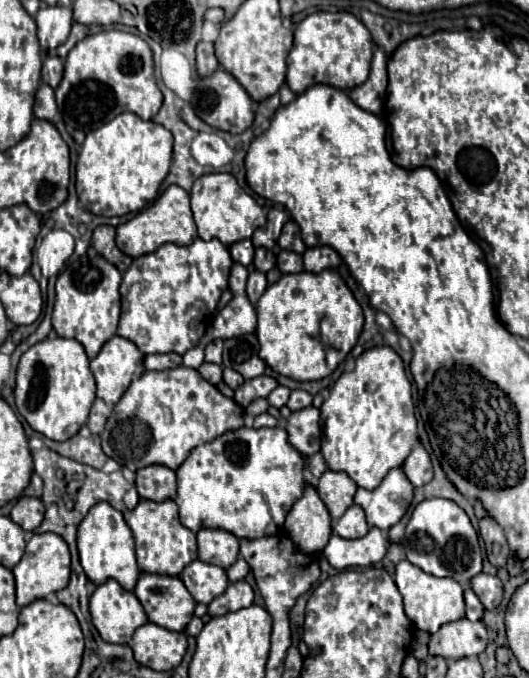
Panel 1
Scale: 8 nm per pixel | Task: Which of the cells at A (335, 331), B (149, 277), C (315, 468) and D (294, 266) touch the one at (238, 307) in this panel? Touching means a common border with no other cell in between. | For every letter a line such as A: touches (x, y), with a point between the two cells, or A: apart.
A: touches (256, 318)
B: touches (228, 276)
C: apart
D: apart

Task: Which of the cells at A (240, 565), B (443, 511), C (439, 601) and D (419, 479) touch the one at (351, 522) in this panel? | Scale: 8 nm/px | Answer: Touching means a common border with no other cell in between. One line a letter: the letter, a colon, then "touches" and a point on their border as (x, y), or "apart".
A: apart
B: apart
C: apart
D: apart

